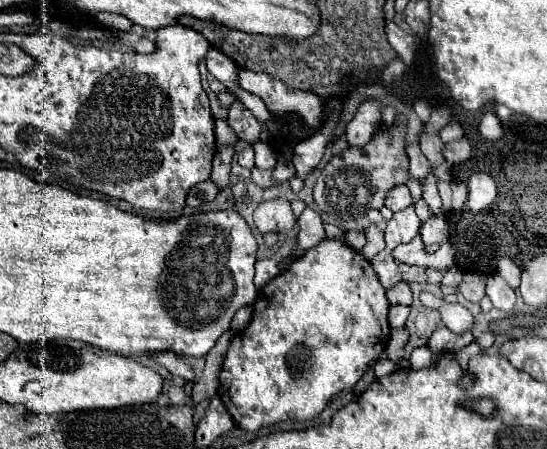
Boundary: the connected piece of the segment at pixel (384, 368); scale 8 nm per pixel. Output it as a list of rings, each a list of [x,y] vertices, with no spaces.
[[[377,360],[375,366],[373,366],[373,372],[375,372],[377,378],[381,378],[381,376],[389,376],[395,368],[397,368],[397,366],[395,366],[391,360]]]

